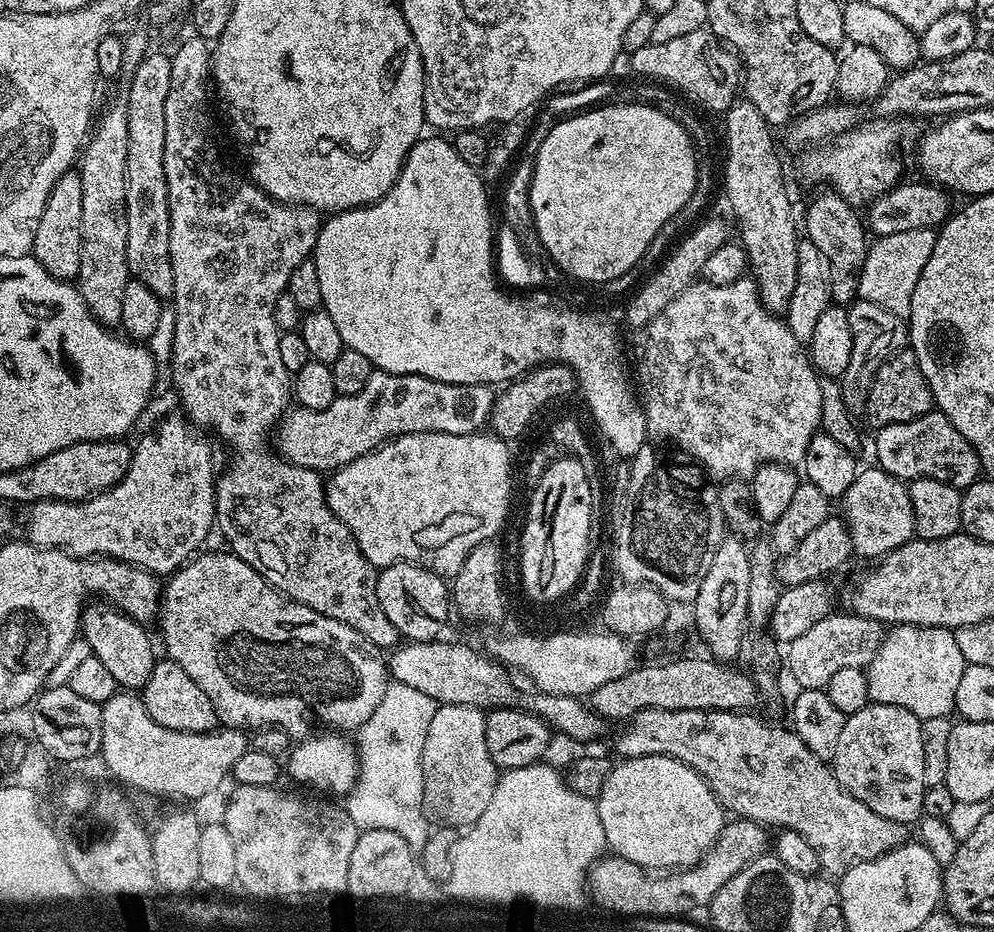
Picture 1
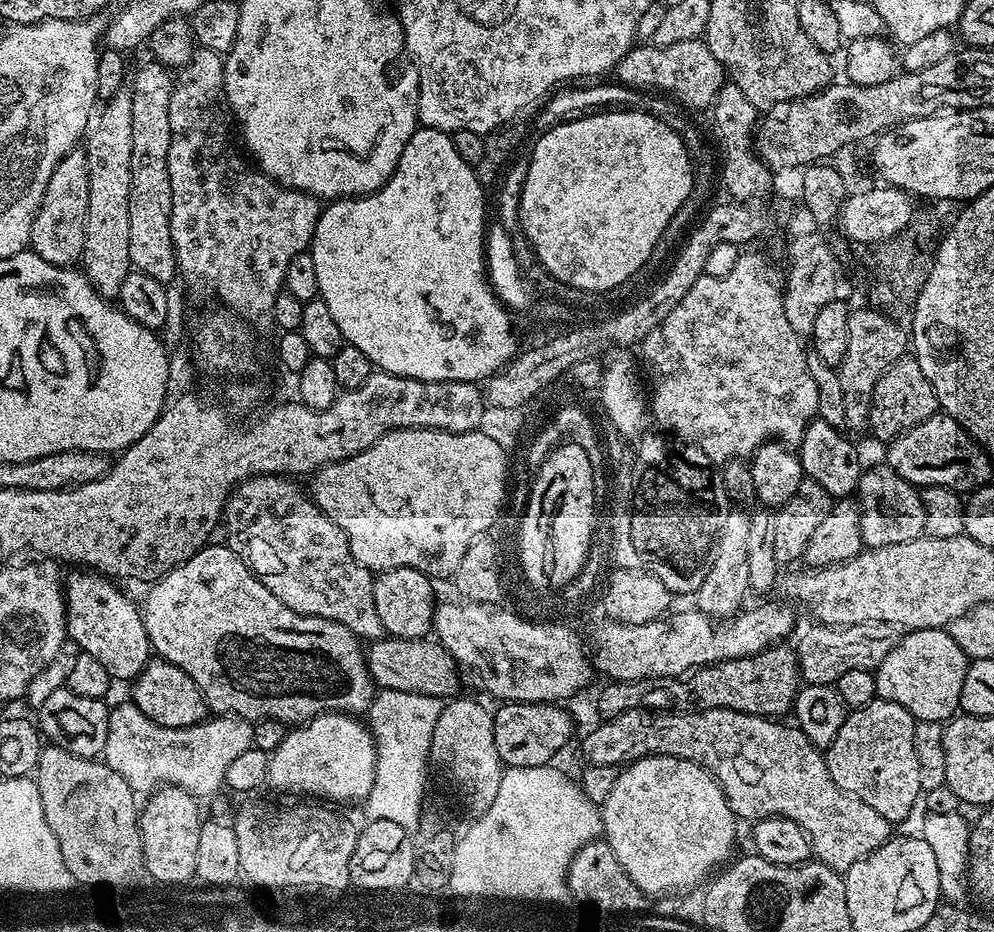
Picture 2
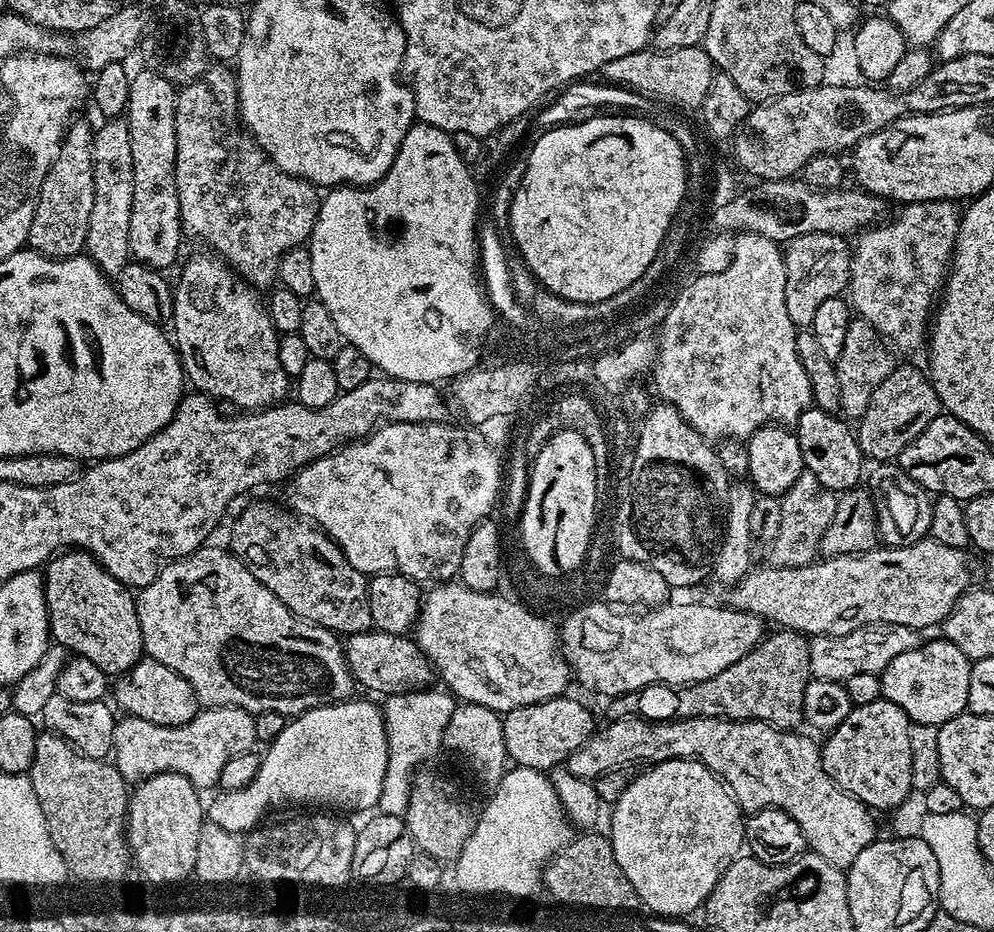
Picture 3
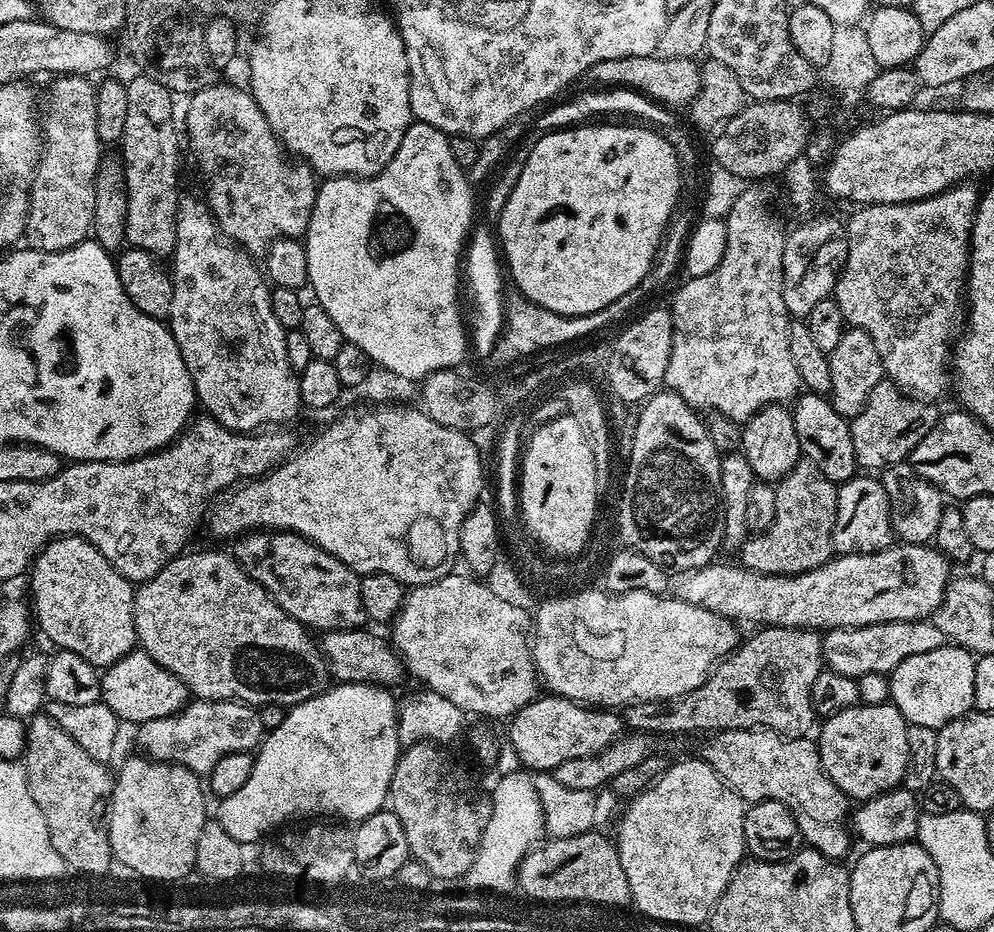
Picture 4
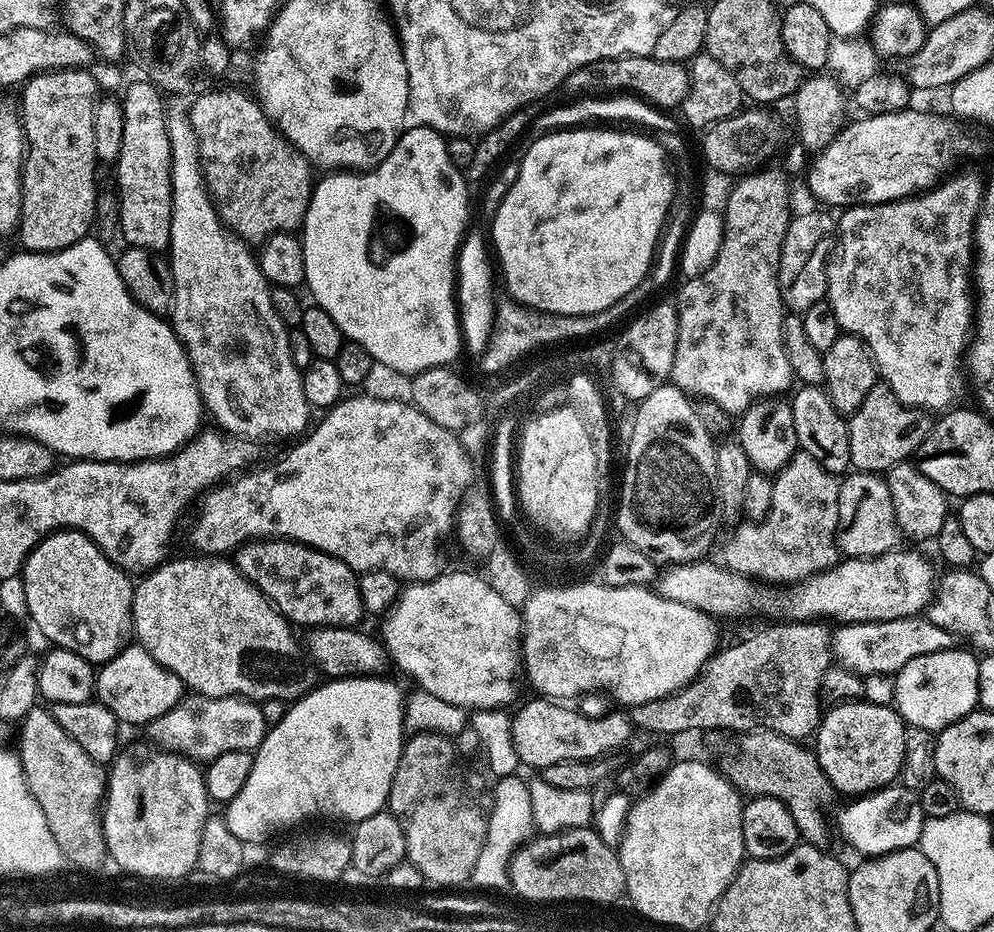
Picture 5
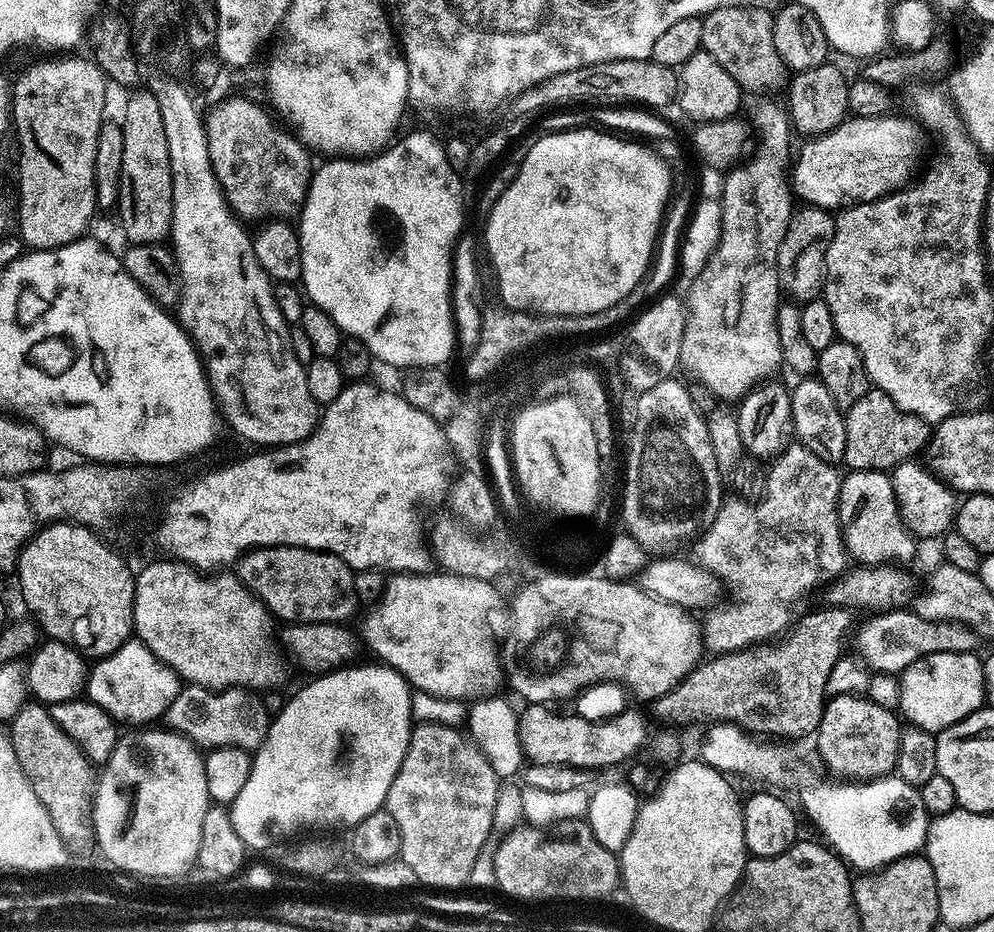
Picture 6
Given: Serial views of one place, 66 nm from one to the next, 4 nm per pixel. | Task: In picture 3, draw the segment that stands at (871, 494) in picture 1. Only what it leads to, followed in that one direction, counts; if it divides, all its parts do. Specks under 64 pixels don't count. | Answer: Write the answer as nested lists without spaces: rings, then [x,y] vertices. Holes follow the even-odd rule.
[[[880,462],[873,468],[876,469],[867,473],[866,487],[876,503],[876,531],[879,539],[888,546],[910,546],[925,539],[930,530],[933,497],[921,484],[914,482],[910,474],[901,470],[899,463]]]

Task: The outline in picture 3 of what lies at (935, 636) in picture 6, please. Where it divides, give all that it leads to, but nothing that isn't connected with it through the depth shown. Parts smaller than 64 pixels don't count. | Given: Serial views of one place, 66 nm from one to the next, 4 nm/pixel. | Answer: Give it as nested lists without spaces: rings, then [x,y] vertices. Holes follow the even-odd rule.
[[[868,624],[845,636],[813,636],[808,640],[810,670],[817,680],[846,681],[850,674],[881,673],[898,654],[919,648],[922,636],[917,629],[901,624]]]

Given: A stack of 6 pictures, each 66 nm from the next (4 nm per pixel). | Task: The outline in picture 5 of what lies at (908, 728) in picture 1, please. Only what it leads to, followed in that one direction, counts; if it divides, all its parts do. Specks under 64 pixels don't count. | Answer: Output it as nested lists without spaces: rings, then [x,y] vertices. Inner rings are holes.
[[[849,700],[847,704],[831,705],[821,715],[820,726],[814,733],[814,751],[816,761],[820,763],[820,768],[824,771],[825,781],[832,784],[840,792],[856,792],[852,794],[867,794],[878,792],[897,783],[902,762],[904,761],[904,751],[906,742],[904,734],[906,725],[899,712],[892,706],[874,706],[867,700]]]

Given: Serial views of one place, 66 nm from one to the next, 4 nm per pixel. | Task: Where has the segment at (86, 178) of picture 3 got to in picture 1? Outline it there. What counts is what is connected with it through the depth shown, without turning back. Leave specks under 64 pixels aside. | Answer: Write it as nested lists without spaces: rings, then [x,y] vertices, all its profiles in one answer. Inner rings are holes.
[[[69,170],[58,178],[42,218],[38,218],[38,230],[34,230],[34,246],[30,255],[54,278],[75,281],[82,266],[82,178],[79,171]]]

